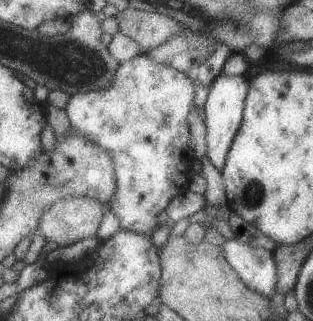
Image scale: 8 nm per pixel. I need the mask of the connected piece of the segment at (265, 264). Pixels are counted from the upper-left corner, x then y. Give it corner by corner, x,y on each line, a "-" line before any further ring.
232,239
226,241
222,246
226,259
229,261
231,267
243,279
243,282
250,287
251,290
259,292
262,295
271,298
278,291
278,266
274,257
273,250
267,248
255,248
250,244
239,241
239,239

